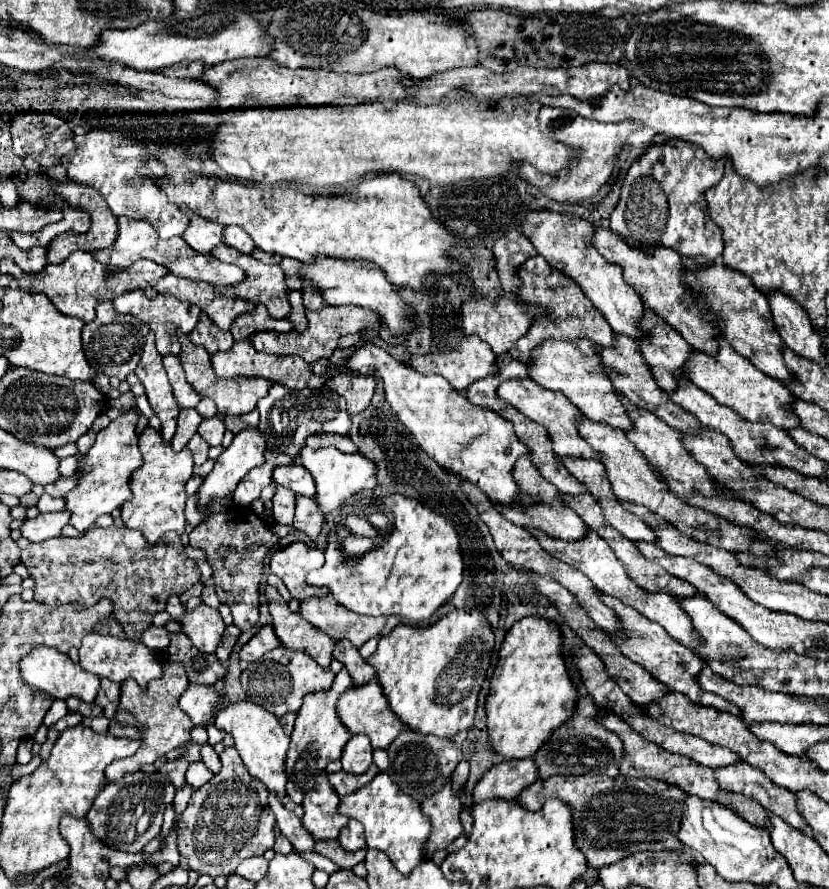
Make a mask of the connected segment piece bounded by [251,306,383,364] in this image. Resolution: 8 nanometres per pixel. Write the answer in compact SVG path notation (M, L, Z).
M325 306L317 312L307 312L307 330L303 334L299 332L287 332L287 334L279 334L279 332L257 332L251 342L255 346L255 350L265 352L265 354L299 354L301 358L305 358L305 362L315 362L323 356L331 356L337 346L339 346L339 338L345 334L353 334L353 332L361 332L367 328L379 328L381 326L381 318L379 314L371 314L371 310L359 310L355 306Z

